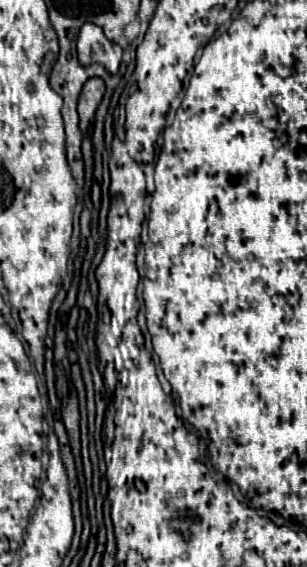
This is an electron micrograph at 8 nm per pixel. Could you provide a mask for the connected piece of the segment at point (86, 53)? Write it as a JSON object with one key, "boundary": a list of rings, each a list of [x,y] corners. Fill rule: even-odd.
{"boundary":[[[83,24],[77,38],[77,56],[81,66],[103,64],[111,74],[117,72],[121,64],[123,50],[105,38],[103,30],[95,24]]]}

